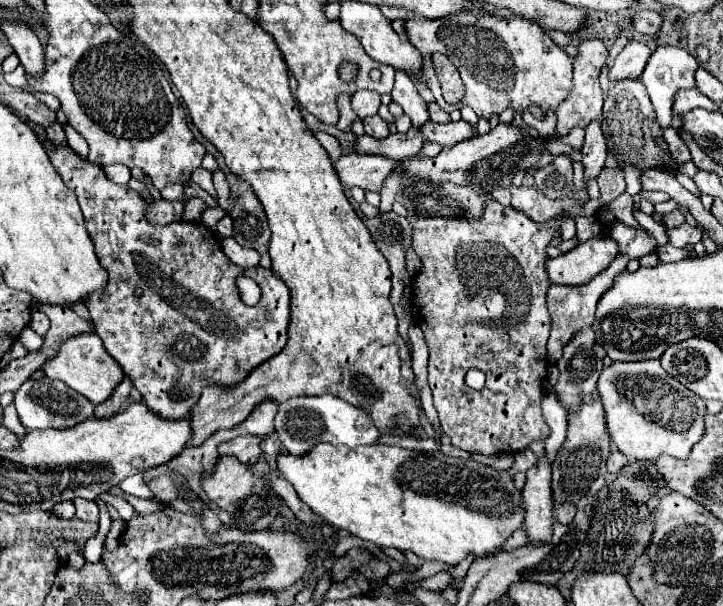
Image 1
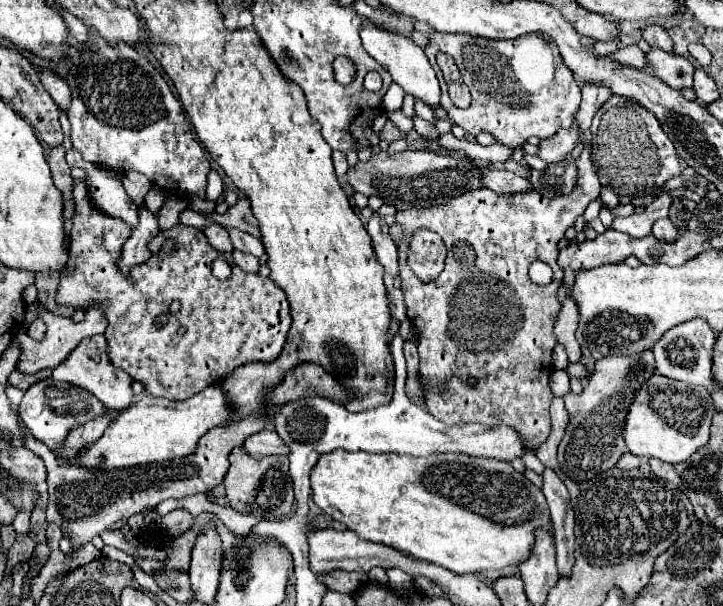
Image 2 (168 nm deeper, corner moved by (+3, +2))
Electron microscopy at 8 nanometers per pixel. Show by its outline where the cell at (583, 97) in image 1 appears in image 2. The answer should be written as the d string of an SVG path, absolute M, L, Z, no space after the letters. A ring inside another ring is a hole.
M574 126L568 130L562 130L558 134L554 134L550 140L542 140L540 142L540 150L538 156L546 162L546 164L560 164L564 160L566 154L572 152L574 144L578 142L578 132L574 132Z

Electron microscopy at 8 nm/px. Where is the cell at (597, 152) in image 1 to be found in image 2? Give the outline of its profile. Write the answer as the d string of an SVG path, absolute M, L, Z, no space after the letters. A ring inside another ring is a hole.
M590 146L584 148L582 156L576 160L578 166L578 184L574 188L574 192L570 196L558 196L554 198L546 198L542 194L538 194L534 188L528 192L516 192L516 194L496 194L490 188L476 188L476 190L468 190L456 198L450 198L446 204L442 206L430 206L430 208L408 208L402 212L396 212L396 222L402 226L402 238L396 244L398 248L398 264L400 267L400 280L402 280L402 294L404 294L404 304L406 304L406 316L410 318L416 338L418 338L418 354L420 354L420 372L422 376L426 376L426 386L428 386L428 394L426 394L426 408L430 410L432 416L436 416L438 420L446 422L446 424L468 424L468 422L480 422L480 424L510 424L512 428L518 428L518 432L522 432L522 436L526 436L526 440L530 440L530 444L534 444L534 448L538 448L550 434L550 414L548 408L552 404L554 394L550 392L550 374L552 374L552 350L556 346L556 336L554 336L554 322L558 320L558 312L560 312L560 304L556 298L556 290L562 282L562 270L556 264L558 258L558 240L564 236L564 232L574 224L574 220L578 216L584 214L588 202L596 200L600 194L600 182L598 176L594 172L592 160L590 160ZM416 228L428 228L436 234L440 234L444 238L444 244L448 248L448 258L446 258L446 268L442 270L442 274L434 280L434 282L420 282L412 269L407 264L408 242L410 236ZM534 260L542 260L546 264L550 264L550 268L554 270L552 282L548 286L538 286L528 278L528 266ZM468 376L474 376L478 380L478 384L472 388L466 384Z

